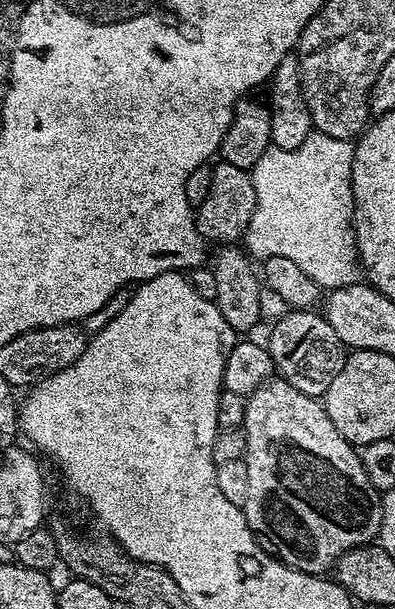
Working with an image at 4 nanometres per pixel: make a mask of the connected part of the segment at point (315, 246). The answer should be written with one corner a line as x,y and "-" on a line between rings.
318,133
311,134
304,143
297,145
297,149
286,151
272,145
267,148
265,153
261,153
261,161
257,161
257,165
250,170
253,189
257,193
257,205
253,209
253,217
247,226
245,236
246,250
259,261
268,259
269,257
286,257
289,261
297,264
303,272
309,273
309,277
313,277
313,281
320,289
331,290
360,282
364,278
364,274
363,264
359,262
359,245
355,242
355,198
353,197
353,189
351,188
351,170
353,169
354,156
355,143
352,140
338,139
337,137
329,137
328,135

